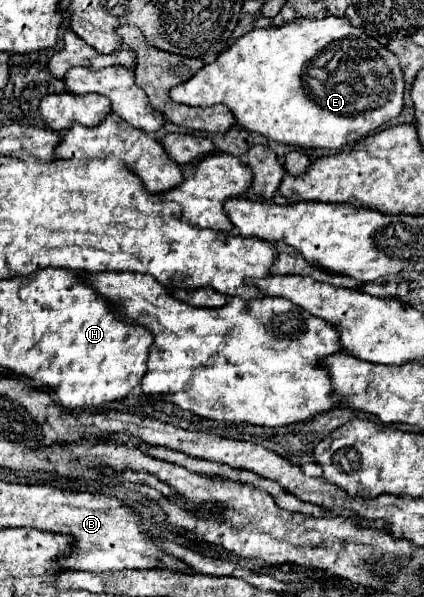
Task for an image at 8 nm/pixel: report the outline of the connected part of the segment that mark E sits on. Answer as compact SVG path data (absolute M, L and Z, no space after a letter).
M298 18L238 38L212 64L174 86L170 98L188 106L224 104L236 124L298 148L340 150L376 132L404 106L398 58L348 20Z

